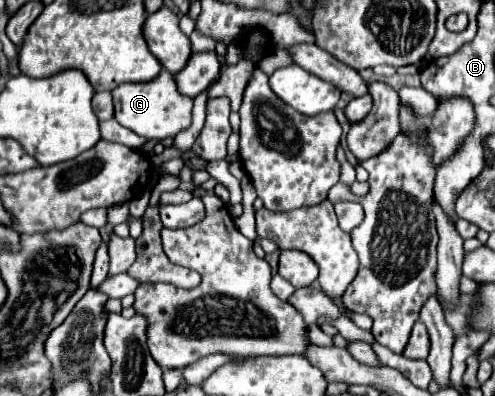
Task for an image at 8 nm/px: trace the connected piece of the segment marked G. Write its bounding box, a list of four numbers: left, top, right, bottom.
[112,70,192,140]

